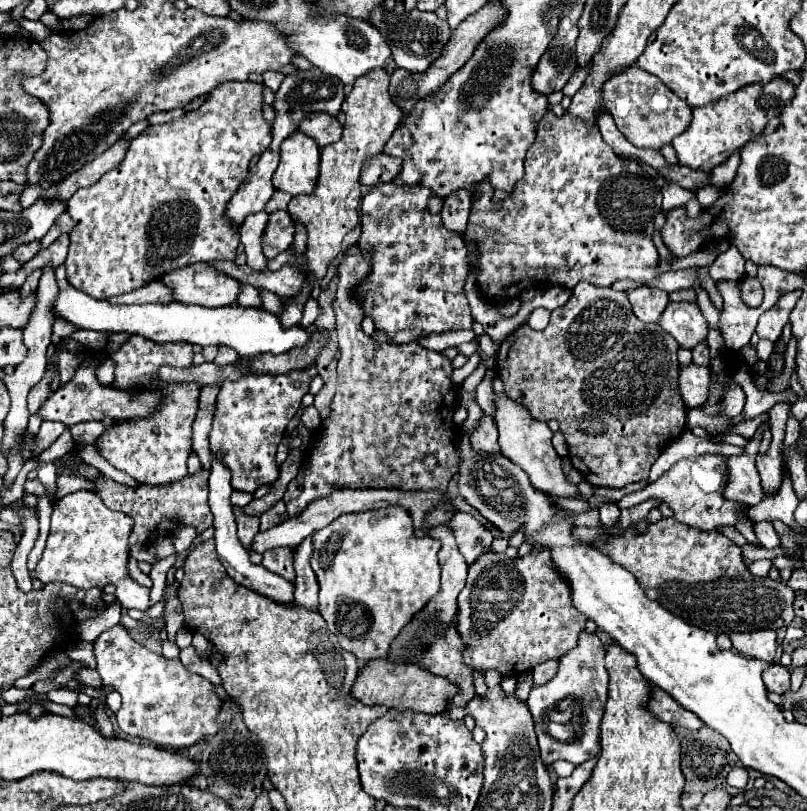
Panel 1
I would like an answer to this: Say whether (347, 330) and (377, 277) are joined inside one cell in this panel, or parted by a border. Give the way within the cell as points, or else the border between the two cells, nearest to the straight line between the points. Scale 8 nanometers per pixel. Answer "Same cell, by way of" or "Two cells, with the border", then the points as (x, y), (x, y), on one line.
Two cells, with the border (363, 254), (369, 260), (369, 272), (364, 281), (359, 281), (354, 286), (353, 297), (362, 304), (365, 317)

